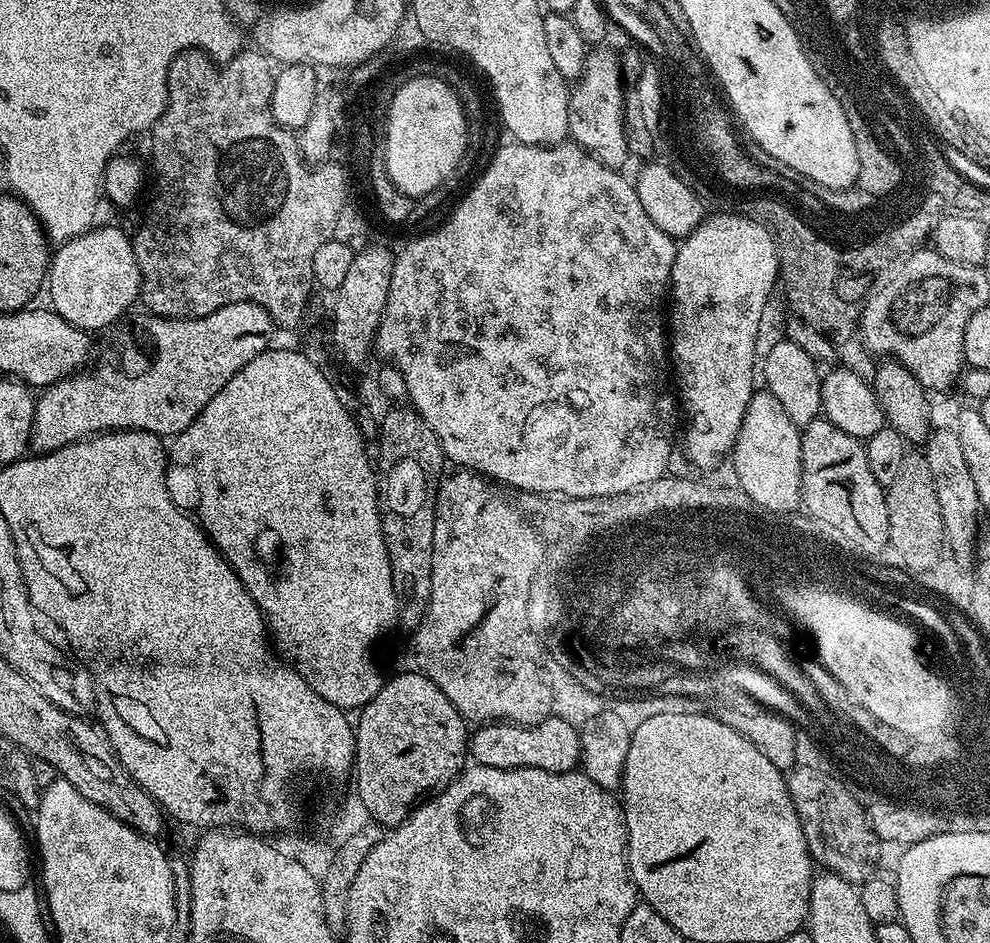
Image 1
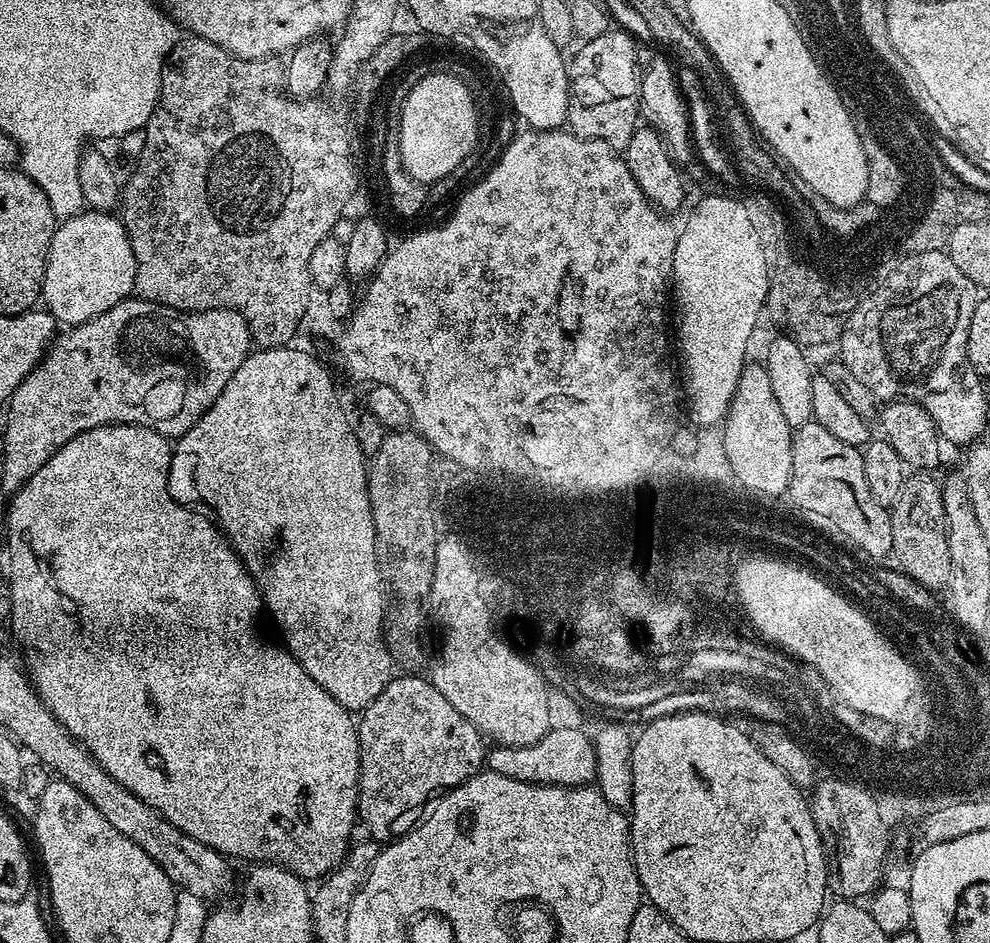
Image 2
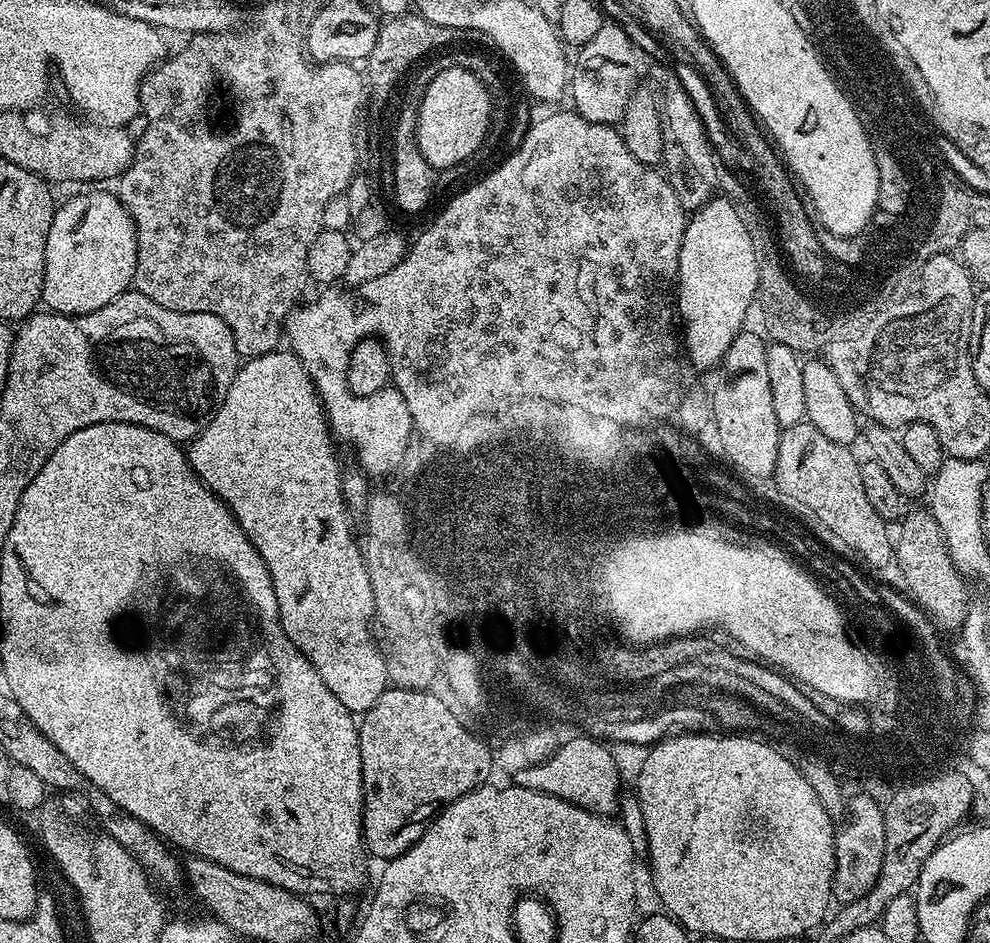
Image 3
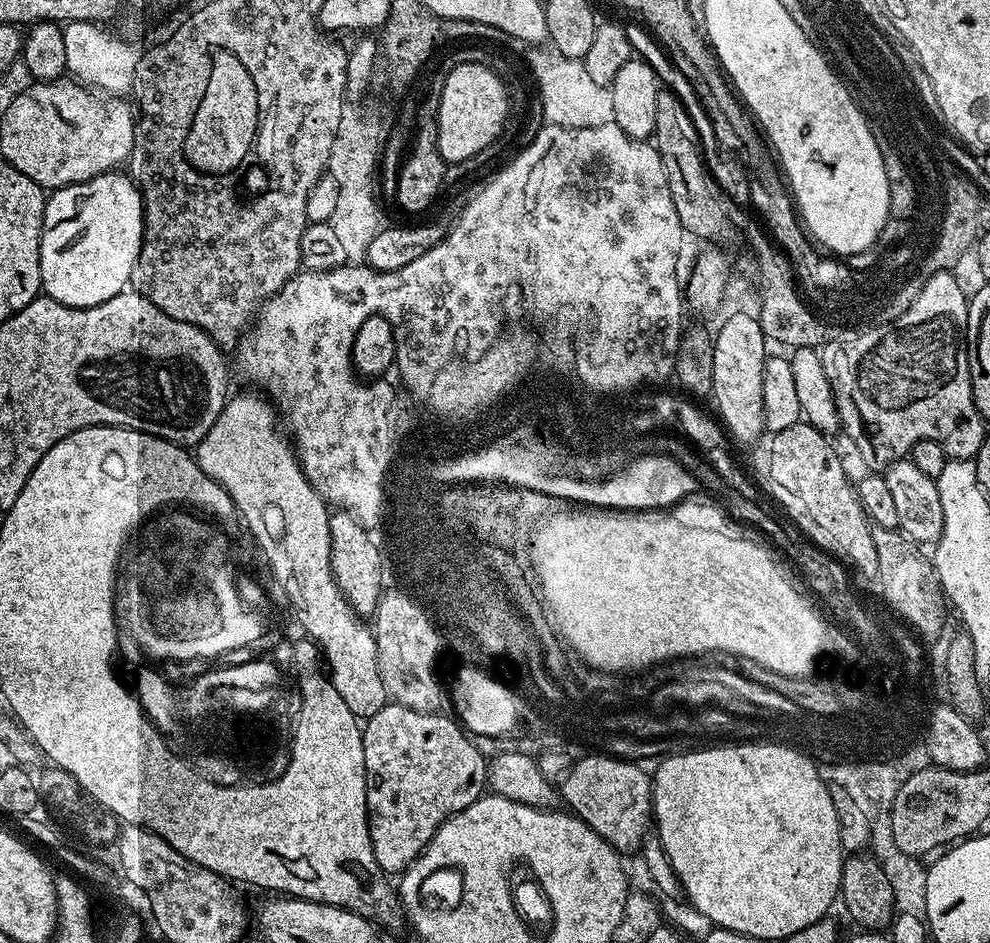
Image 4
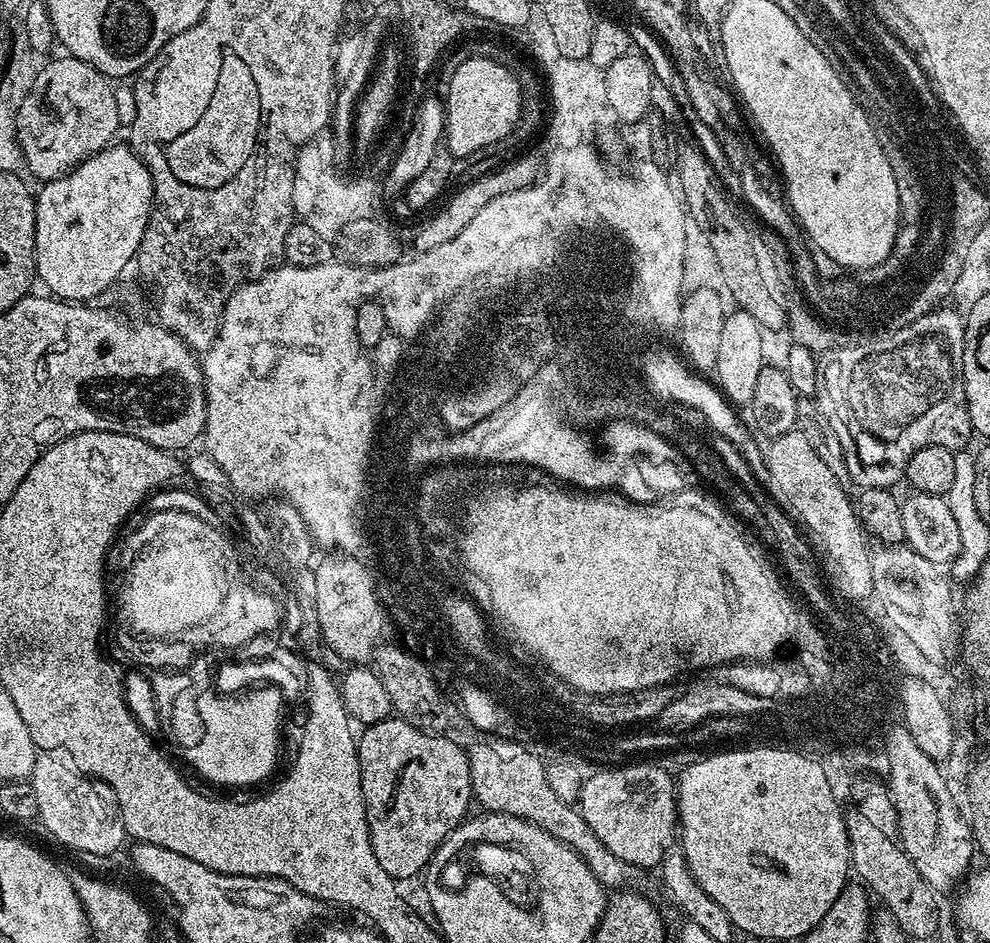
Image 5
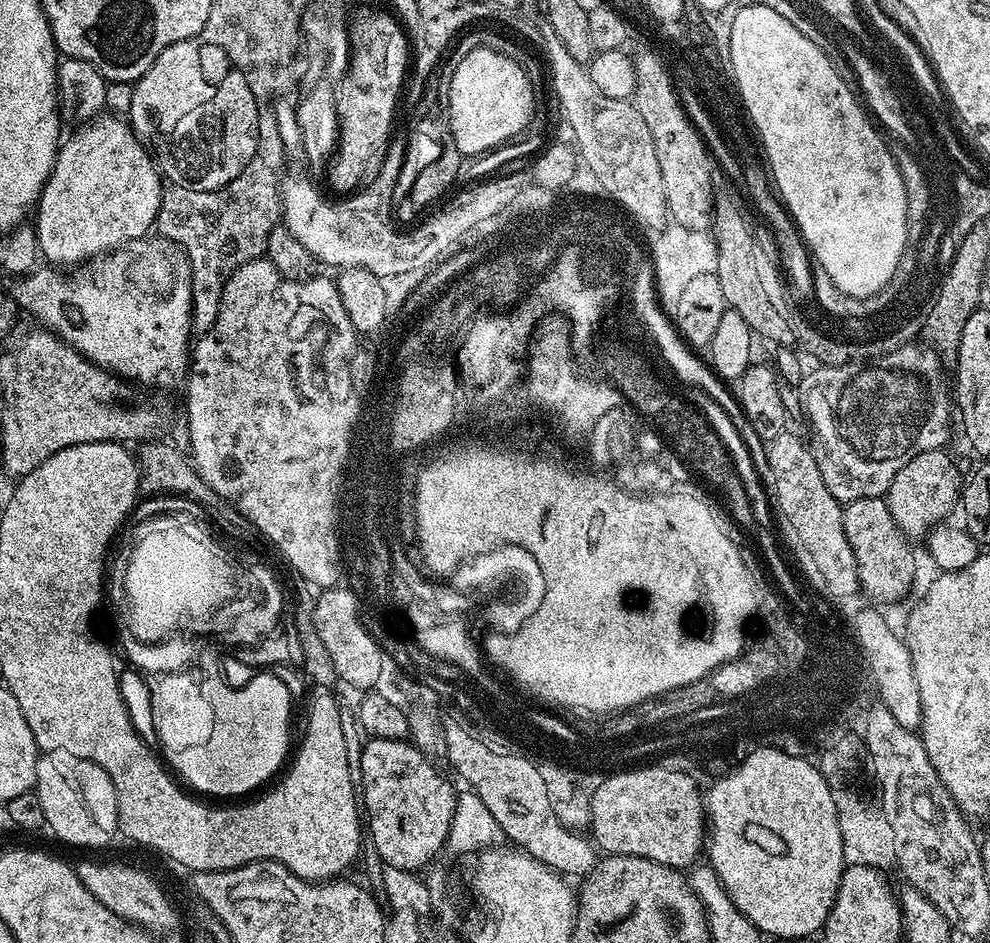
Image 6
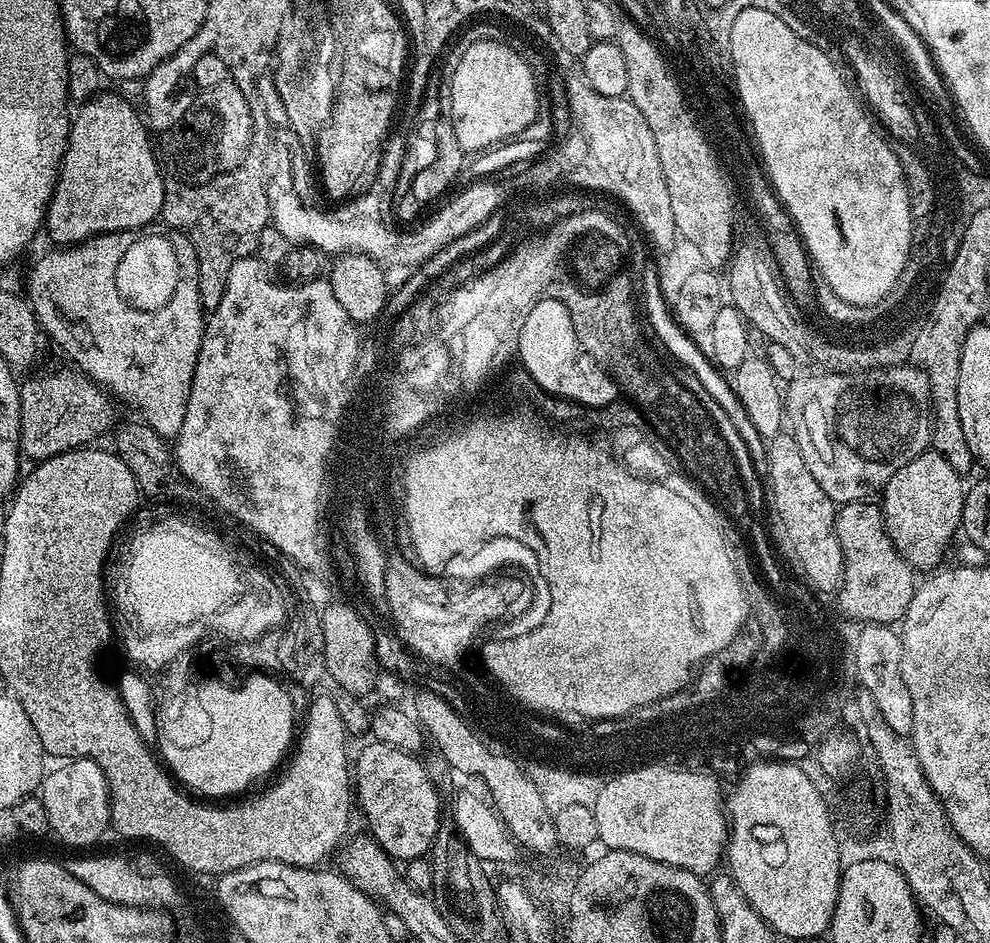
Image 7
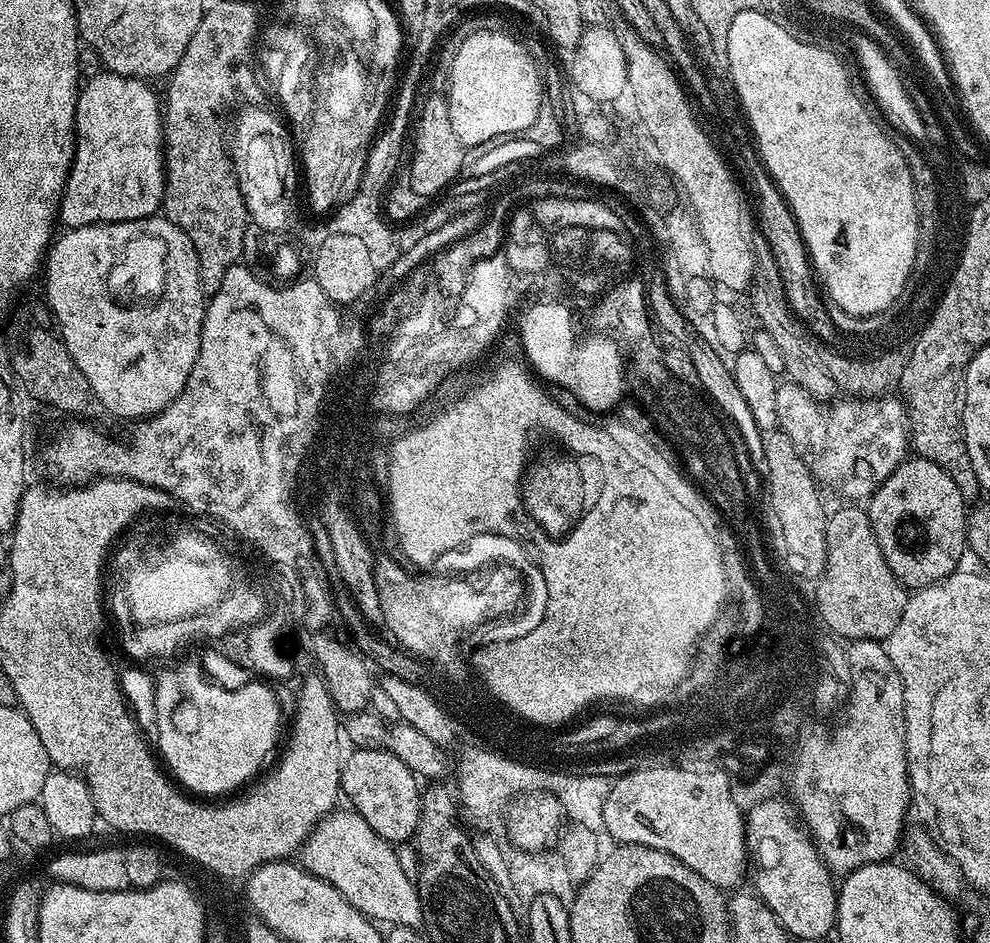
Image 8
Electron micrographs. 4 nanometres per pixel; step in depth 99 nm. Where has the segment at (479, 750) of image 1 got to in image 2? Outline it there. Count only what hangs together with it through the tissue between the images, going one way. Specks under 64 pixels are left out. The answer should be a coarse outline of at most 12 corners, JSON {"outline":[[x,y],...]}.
{"outline":[[552,729],[530,746],[502,744],[487,771],[579,788],[596,779],[593,737]]}

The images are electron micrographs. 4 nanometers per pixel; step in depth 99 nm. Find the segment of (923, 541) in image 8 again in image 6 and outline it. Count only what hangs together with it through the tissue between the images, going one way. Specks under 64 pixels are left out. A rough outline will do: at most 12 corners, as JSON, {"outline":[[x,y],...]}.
{"outline":[[947,451],[912,456],[886,497],[905,537],[927,537],[962,500]]}

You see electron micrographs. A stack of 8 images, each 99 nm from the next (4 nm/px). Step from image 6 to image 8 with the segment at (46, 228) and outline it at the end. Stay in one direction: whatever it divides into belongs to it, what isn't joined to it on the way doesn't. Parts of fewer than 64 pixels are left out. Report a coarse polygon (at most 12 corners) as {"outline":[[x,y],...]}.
{"outline":[[102,70],[76,98],[65,229],[164,202],[162,104]]}

